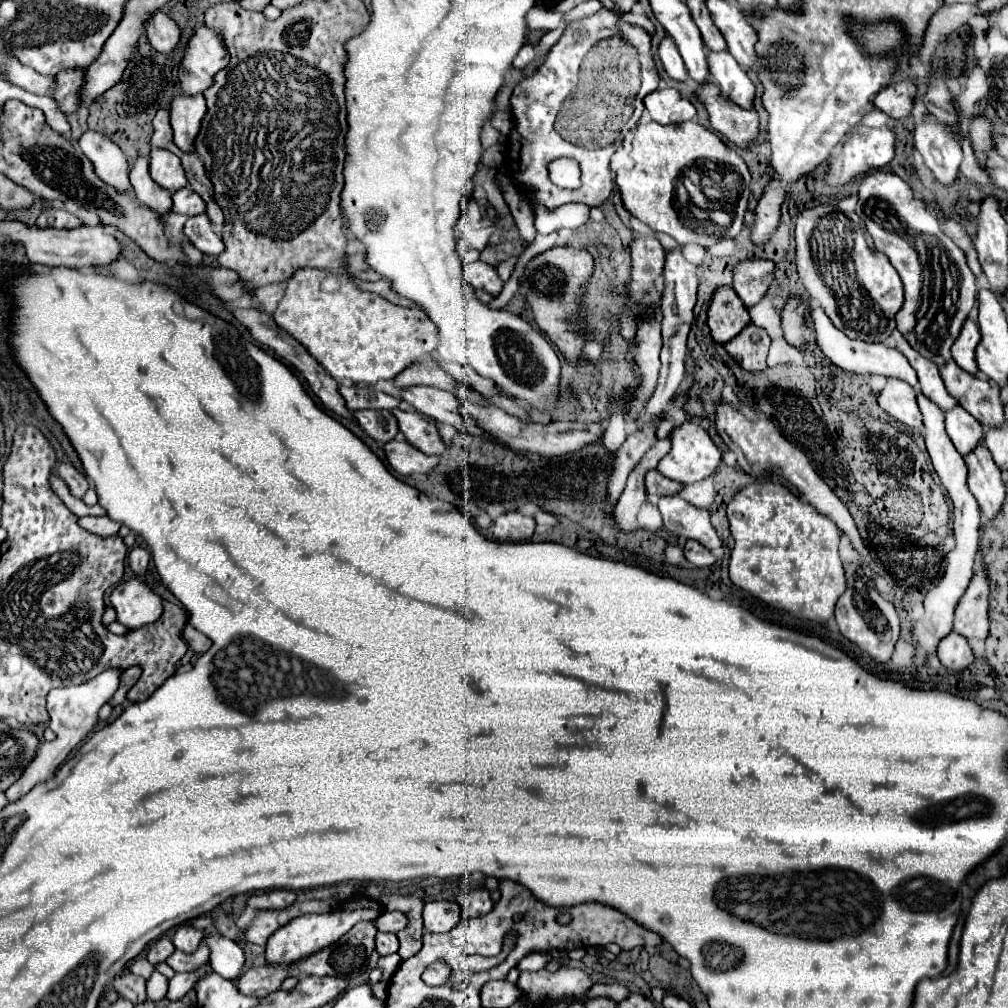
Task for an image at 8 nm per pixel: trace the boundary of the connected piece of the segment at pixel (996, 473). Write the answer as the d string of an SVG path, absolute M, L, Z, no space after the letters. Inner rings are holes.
M976 445L976 449L970 451L964 461L968 467L968 487L980 505L982 521L994 519L1006 495L1000 469L992 461L992 455L988 455L988 449L984 445Z

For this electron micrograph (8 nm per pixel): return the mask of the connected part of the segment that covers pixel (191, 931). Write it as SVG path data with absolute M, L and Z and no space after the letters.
M180 925L176 929L172 941L174 941L174 945L176 945L178 951L182 951L182 953L194 953L200 947L202 939L204 939L202 931L194 929L192 925Z

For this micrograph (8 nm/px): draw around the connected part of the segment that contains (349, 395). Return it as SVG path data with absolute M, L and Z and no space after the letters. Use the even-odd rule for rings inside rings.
M340 385L340 395L346 401L346 407L350 411L358 409L394 409L398 407L400 399L386 395L382 391L376 391L368 385Z

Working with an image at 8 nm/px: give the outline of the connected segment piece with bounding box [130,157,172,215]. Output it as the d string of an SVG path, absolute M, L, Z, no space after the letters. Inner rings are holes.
M138 157L134 161L134 165L130 169L130 183L132 183L132 189L140 203L158 211L160 215L166 215L170 211L170 207L172 207L170 193L154 183L154 179L150 177L150 171L148 171L146 157Z

